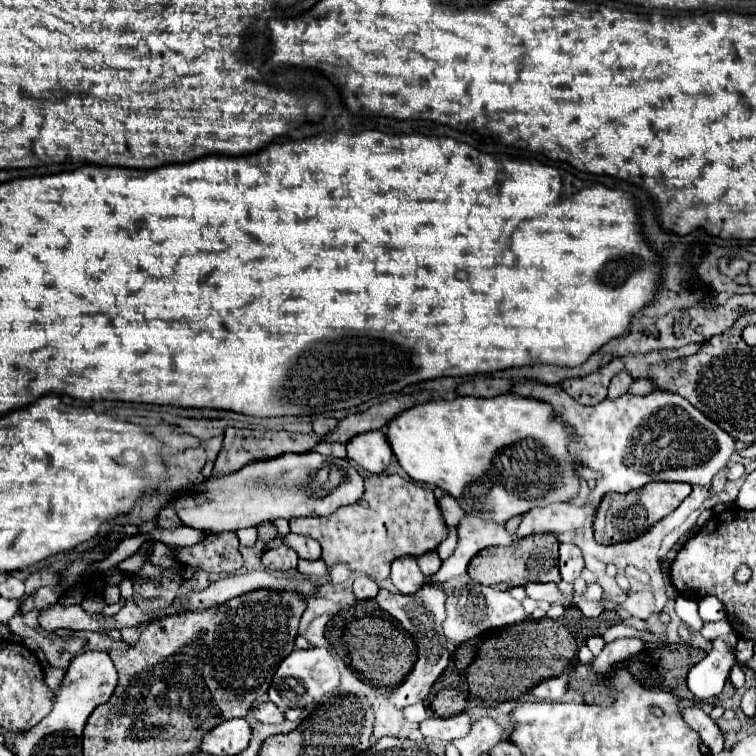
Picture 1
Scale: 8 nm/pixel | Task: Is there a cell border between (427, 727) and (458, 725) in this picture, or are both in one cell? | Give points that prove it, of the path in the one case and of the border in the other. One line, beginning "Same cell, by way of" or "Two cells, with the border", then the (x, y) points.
Same cell, by way of (442, 725)

